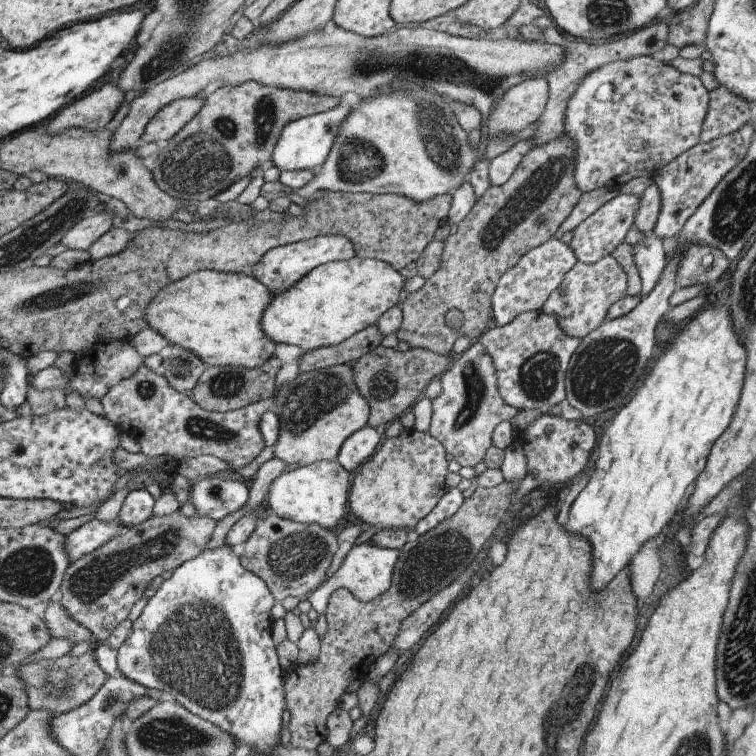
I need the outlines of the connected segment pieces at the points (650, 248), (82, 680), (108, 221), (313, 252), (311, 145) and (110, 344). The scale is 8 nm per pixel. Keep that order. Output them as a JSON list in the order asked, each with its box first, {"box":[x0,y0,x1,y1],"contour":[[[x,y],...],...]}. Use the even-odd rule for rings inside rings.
[{"box":[632,234,666,298],"contour":[[[645,234],[640,242],[632,245],[634,248],[634,264],[640,274],[642,288],[641,296],[646,298],[654,288],[666,266],[666,256],[662,248],[663,240],[655,234]]]},{"box":[15,650,108,715],"contour":[[[93,650],[82,656],[64,655],[54,660],[34,660],[30,664],[22,664],[15,672],[26,686],[29,710],[50,710],[54,715],[67,713],[88,702],[108,676],[98,666]]]},{"box":[60,205,114,250],"contour":[[[109,205],[100,210],[100,214],[86,217],[71,228],[60,240],[60,244],[71,248],[72,250],[90,250],[94,244],[105,232],[112,228],[114,212]]]},{"box":[252,235,356,297],"contour":[[[342,235],[316,236],[316,238],[296,241],[266,251],[264,256],[252,266],[252,274],[274,297],[282,294],[282,290],[288,290],[290,286],[294,286],[318,266],[338,260],[350,260],[354,257],[356,257],[356,252],[354,252],[354,244],[350,238]]]},{"box":[269,103,352,172],"contour":[[[340,103],[332,110],[288,122],[278,136],[278,142],[276,142],[274,150],[272,150],[269,165],[276,166],[282,172],[296,170],[316,171],[319,169],[328,158],[330,148],[334,144],[342,120],[345,120],[352,109],[352,106]]]},{"box":[30,338,145,402],"contour":[[[124,338],[124,340],[98,340],[96,344],[92,344],[92,348],[82,350],[75,358],[74,368],[70,374],[65,375],[55,365],[41,370],[36,373],[30,383],[36,390],[44,391],[46,389],[61,389],[64,394],[69,394],[70,391],[76,391],[84,402],[95,398],[102,400],[112,386],[116,386],[118,382],[130,378],[140,366],[145,365],[145,360],[141,358],[140,354],[134,350],[132,346],[132,338]]]}]

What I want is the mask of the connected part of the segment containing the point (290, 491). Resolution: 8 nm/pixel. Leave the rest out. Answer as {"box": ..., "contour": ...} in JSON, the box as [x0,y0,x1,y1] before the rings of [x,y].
{"box":[266,460,350,531],"contour":[[[326,460],[282,473],[271,482],[266,497],[270,508],[280,518],[302,524],[318,524],[324,530],[334,531],[344,520],[350,488],[350,472],[337,460]]]}

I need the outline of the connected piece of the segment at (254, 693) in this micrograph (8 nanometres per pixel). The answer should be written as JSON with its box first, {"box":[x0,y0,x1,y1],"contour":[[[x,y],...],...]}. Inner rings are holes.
{"box":[117,544,285,754],"contour":[[[224,544],[224,546],[216,548],[216,550],[204,549],[202,554],[198,554],[196,558],[188,560],[188,562],[174,570],[172,576],[168,580],[164,580],[154,596],[149,598],[144,610],[142,610],[138,619],[133,622],[126,640],[117,648],[118,669],[124,676],[136,681],[138,684],[142,684],[142,686],[171,694],[174,700],[177,700],[188,712],[212,722],[214,726],[218,726],[226,734],[230,734],[230,738],[236,740],[238,748],[241,745],[246,745],[251,750],[254,748],[254,752],[270,754],[270,750],[274,750],[274,746],[278,746],[278,742],[280,742],[283,726],[283,707],[285,706],[282,680],[284,670],[280,667],[276,654],[276,645],[272,641],[271,635],[271,627],[273,625],[270,610],[276,603],[277,600],[274,600],[274,596],[270,594],[266,582],[262,578],[258,578],[257,574],[246,570],[246,567],[242,566],[240,556],[234,552],[234,548]]]}

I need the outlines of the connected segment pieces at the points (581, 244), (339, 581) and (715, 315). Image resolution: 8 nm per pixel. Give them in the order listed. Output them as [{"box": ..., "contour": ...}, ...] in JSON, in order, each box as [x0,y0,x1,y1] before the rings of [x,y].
[{"box":[569,193,640,264],"contour":[[[620,193],[603,204],[594,214],[585,218],[584,222],[574,229],[574,236],[569,245],[580,262],[594,264],[598,260],[602,260],[604,256],[612,255],[618,246],[626,244],[627,233],[637,228],[634,220],[636,220],[636,214],[640,208],[640,197],[638,194]]]},{"box":[304,539,401,613],"contour":[[[371,539],[356,545],[347,552],[338,570],[322,586],[318,587],[318,590],[310,594],[308,598],[304,598],[304,601],[312,604],[316,612],[320,613],[334,590],[339,588],[350,590],[356,598],[362,601],[376,600],[376,598],[380,598],[380,594],[386,594],[390,590],[393,576],[392,570],[396,566],[396,560],[398,560],[400,554],[401,551],[396,548],[374,546]]]},{"box":[566,303,746,590],"contour":[[[728,303],[708,304],[693,319],[684,322],[668,348],[655,359],[631,400],[620,407],[612,424],[602,432],[594,472],[568,512],[566,530],[586,534],[592,542],[592,582],[596,590],[608,584],[618,570],[630,562],[636,550],[674,518],[678,506],[686,500],[688,486],[704,470],[714,440],[728,428],[740,400],[746,370],[746,346],[736,336]]]}]

